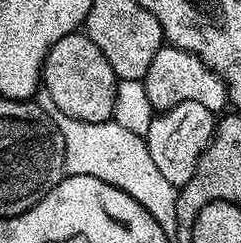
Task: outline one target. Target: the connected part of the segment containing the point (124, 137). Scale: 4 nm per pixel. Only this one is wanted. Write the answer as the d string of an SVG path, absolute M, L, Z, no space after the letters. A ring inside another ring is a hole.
M43 95L40 103L48 118L56 122L60 134L64 134L64 158L69 175L100 178L100 182L108 182L124 190L124 194L136 198L136 202L140 202L140 206L144 206L148 214L152 214L152 218L163 222L174 221L179 189L168 182L164 174L160 174L156 162L152 162L152 154L148 154L145 139L138 132L118 125L115 119L80 122L64 114L64 110L60 110L48 95Z

